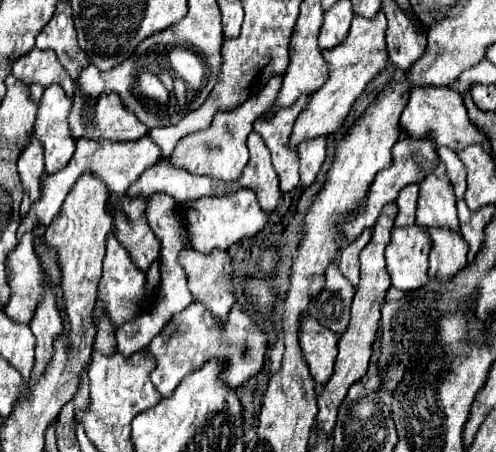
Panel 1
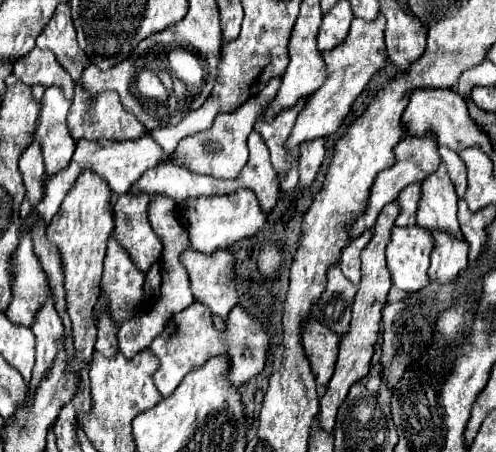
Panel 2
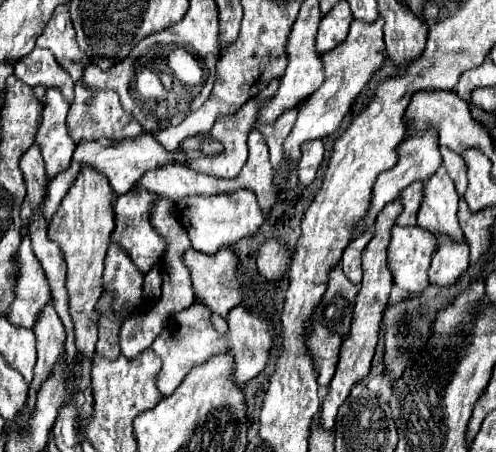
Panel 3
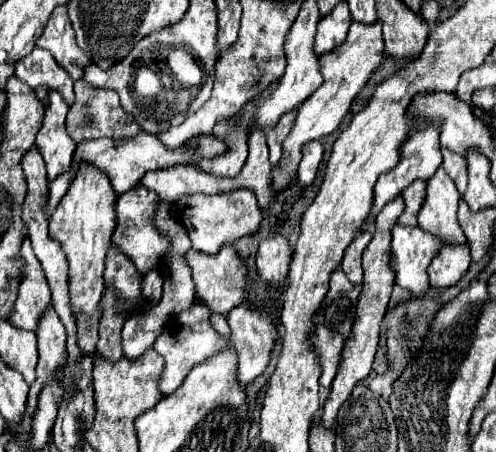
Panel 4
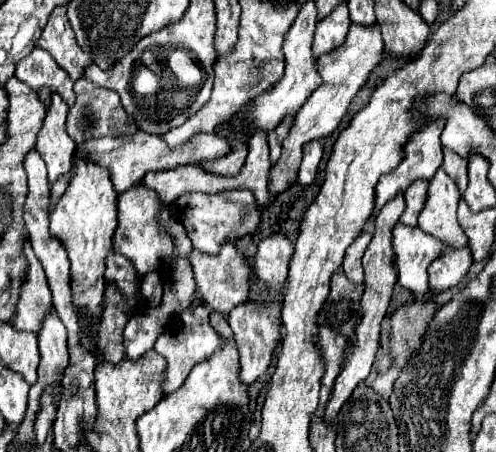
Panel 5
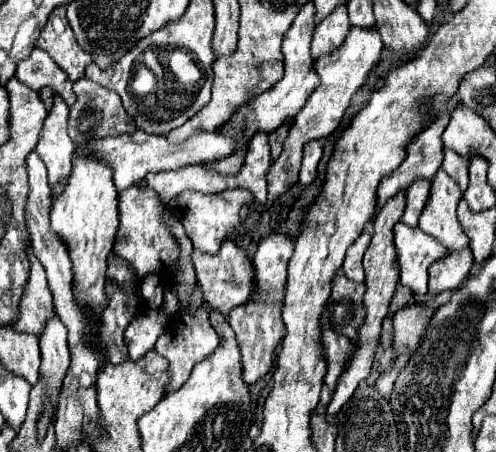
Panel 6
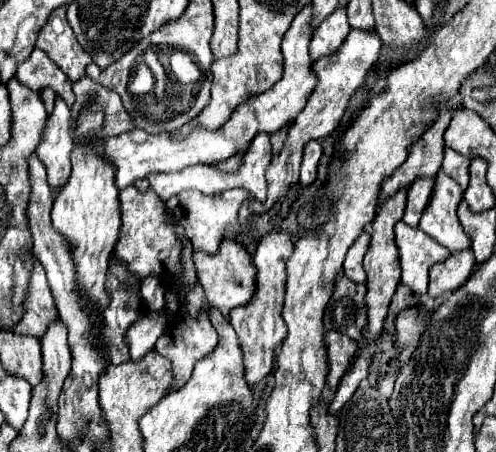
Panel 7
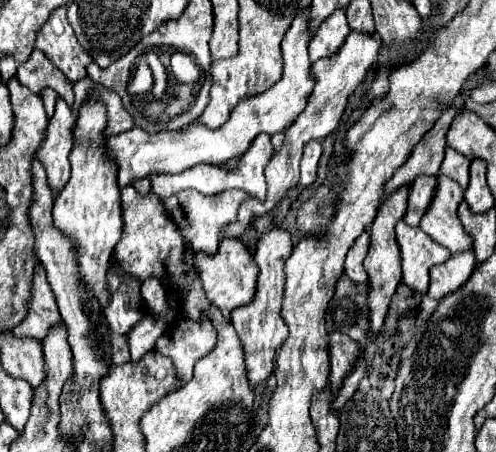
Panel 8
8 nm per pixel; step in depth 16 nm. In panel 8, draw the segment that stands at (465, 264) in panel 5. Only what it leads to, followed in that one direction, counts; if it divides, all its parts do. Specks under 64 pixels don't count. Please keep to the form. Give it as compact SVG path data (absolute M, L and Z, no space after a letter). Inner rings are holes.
M470 250L452 254L444 264L432 266L428 296L436 300L448 292L458 290L470 278L474 266L476 266L476 258L474 258L474 252Z

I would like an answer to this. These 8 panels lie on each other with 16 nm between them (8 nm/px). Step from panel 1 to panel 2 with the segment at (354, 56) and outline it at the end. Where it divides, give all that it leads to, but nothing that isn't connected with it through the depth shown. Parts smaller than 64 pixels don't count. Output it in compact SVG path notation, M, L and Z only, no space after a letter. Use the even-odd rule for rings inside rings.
M378 14L376 20L360 20L354 18L348 38L338 44L336 48L324 52L324 62L328 68L328 78L322 84L322 88L318 88L310 98L308 104L302 108L292 134L288 136L288 148L298 156L298 146L304 140L312 140L312 138L322 138L322 136L330 136L334 134L342 120L348 116L354 100L360 96L360 92L366 88L366 84L372 80L372 76L384 68L386 64L386 42L384 42L384 28L386 28L386 20L384 14Z

